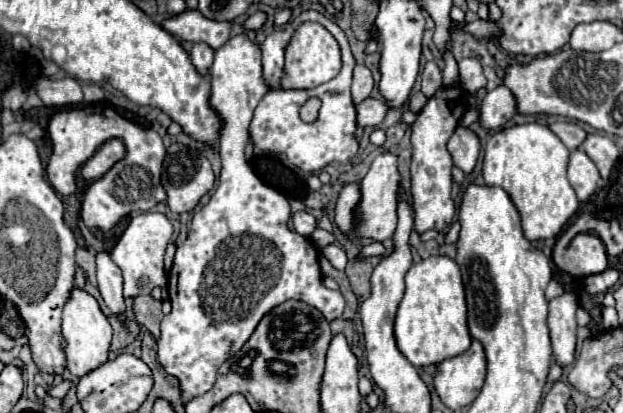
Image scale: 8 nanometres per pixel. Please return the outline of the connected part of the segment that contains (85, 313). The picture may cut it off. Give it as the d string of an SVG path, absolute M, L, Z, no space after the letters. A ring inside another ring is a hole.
M74 289L70 295L70 301L64 307L62 335L68 341L68 345L66 345L68 365L66 367L74 377L82 377L108 361L110 343L112 343L112 327L110 327L106 315L100 311L96 299L92 295L88 295L84 289Z

